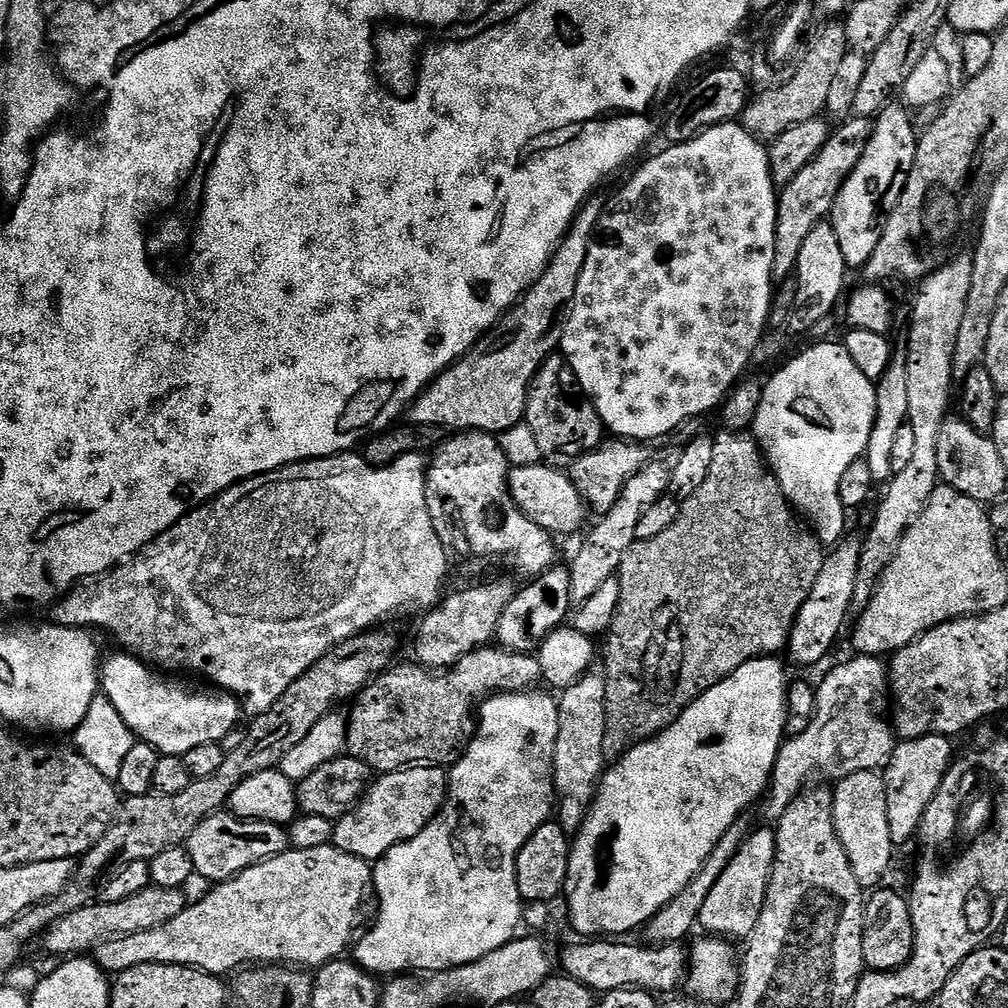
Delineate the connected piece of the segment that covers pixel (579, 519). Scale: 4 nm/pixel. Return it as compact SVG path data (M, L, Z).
M544 462L539 463L520 464L517 468L515 465L509 471L508 492L511 503L525 512L539 528L544 528L557 537L568 536L571 532L578 531L580 527L583 529L586 505L582 494L578 494L571 475L559 467L549 466Z

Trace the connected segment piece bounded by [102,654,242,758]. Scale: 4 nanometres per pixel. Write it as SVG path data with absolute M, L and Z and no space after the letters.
M119 654L120 656L112 656L103 661L102 664L102 692L103 695L108 696L110 702L113 703L114 709L122 716L125 726L133 733L136 738L139 738L143 743L154 746L156 751L165 756L179 756L183 757L190 750L194 750L194 746L206 746L207 744L218 744L227 741L227 736L231 734L236 728L236 723L239 722L240 716L242 717L242 709L240 701L230 692L223 690L208 690L212 692L195 692L192 688L187 688L184 684L179 684L179 679L169 678L167 675L161 674L157 669L147 665L142 660L137 660L131 654Z

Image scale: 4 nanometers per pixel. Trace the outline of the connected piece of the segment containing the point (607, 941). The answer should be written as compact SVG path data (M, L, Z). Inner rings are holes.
M592 938L589 939L587 942L580 942L584 944L572 944L569 946L568 949L565 950L561 956L558 956L558 960L564 963L563 971L567 973L567 975L573 976L578 982L582 982L587 988L592 989L593 992L597 994L603 994L609 992L610 990L622 990L623 988L640 988L644 992L651 992L653 994L661 994L660 992L672 992L675 990L676 987L683 985L686 980L686 973L688 970L688 965L690 963L690 956L687 951L683 952L683 947L680 944L662 944L659 946L643 946L644 948L639 948L636 944L620 944L624 943L621 942L619 939L616 938Z

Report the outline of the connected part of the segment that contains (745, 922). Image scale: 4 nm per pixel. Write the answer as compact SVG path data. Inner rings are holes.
M771 827L760 828L748 833L744 844L734 854L730 866L722 870L722 878L714 882L714 890L710 890L706 902L702 902L702 910L698 921L705 933L716 938L733 938L751 936L758 926L758 918L762 914L762 906L766 902L768 883L772 877L772 867L776 861L776 833Z

